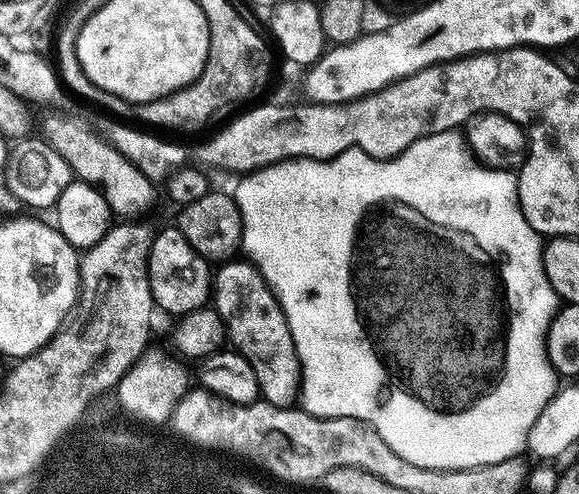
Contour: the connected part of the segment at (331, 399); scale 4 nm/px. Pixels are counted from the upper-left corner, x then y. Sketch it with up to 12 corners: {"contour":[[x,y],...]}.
{"contour":[[459,131],[239,177],[303,411],[521,455],[562,301]]}

